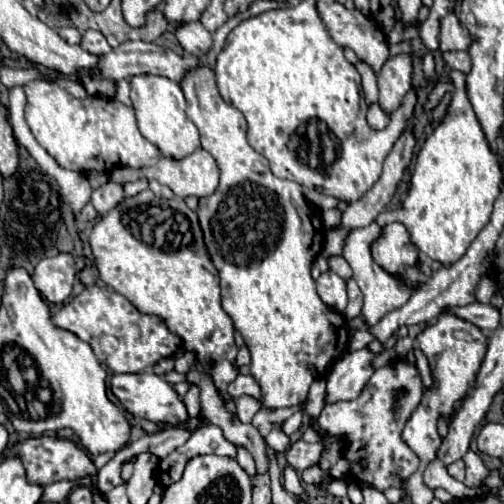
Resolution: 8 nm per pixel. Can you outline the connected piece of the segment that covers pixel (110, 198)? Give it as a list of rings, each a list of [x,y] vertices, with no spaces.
[[[106,183],[92,193],[92,205],[100,215],[108,213],[108,209],[114,209],[120,201],[124,201],[124,193],[122,185],[116,183]]]

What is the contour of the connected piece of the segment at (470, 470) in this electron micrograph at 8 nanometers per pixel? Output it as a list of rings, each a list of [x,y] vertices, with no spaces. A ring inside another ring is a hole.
[[[468,451],[464,455],[464,463],[466,463],[464,485],[466,487],[480,487],[480,485],[484,485],[484,479],[488,477],[488,469],[484,467],[482,459],[474,451]]]

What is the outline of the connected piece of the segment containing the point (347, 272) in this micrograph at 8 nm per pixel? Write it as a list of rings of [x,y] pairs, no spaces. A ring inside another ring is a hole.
[[[330,257],[330,259],[328,259],[328,265],[330,265],[330,269],[332,269],[336,275],[340,275],[344,281],[348,281],[348,279],[352,277],[352,269],[350,269],[350,265],[346,263],[344,257]]]

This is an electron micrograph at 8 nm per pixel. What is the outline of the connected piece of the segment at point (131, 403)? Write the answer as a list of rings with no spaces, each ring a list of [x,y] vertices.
[[[122,373],[122,375],[114,375],[112,377],[112,393],[120,399],[122,407],[132,413],[134,417],[142,417],[148,421],[154,421],[158,425],[184,425],[190,417],[186,411],[186,405],[182,403],[182,399],[178,397],[178,393],[174,391],[174,387],[170,383],[166,383],[162,377],[154,375],[154,373]]]

